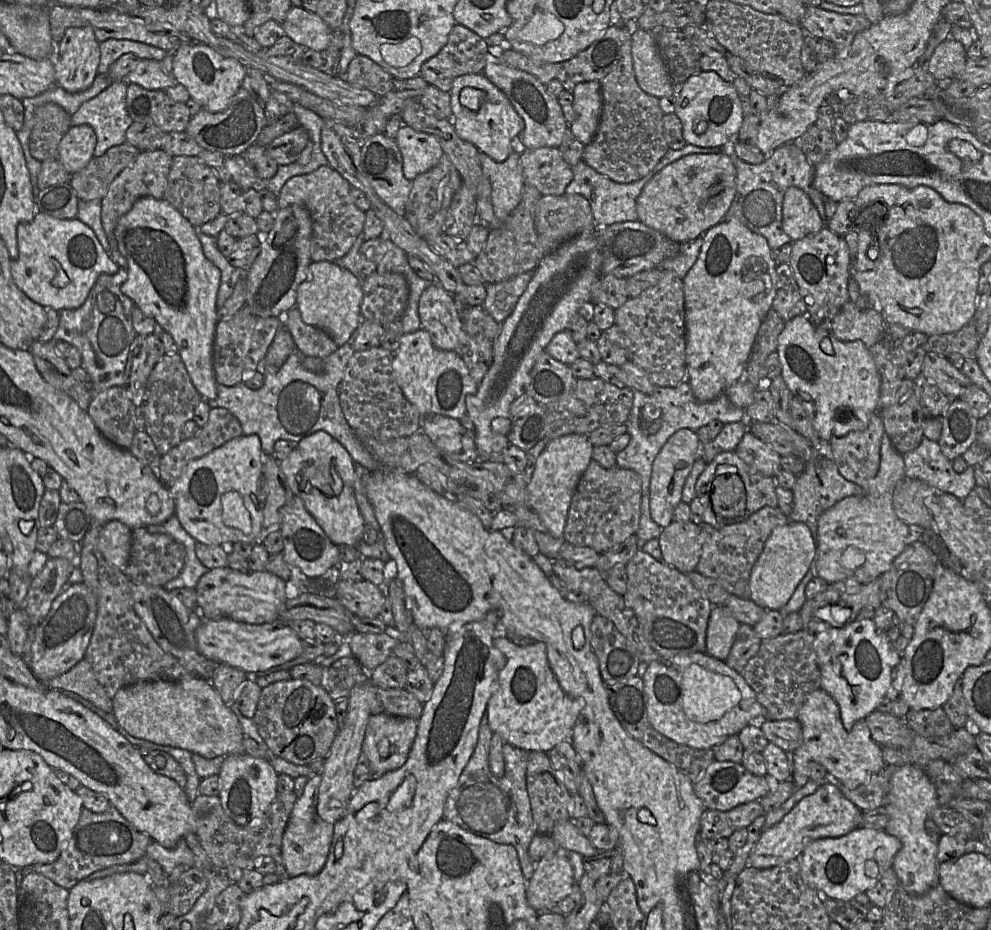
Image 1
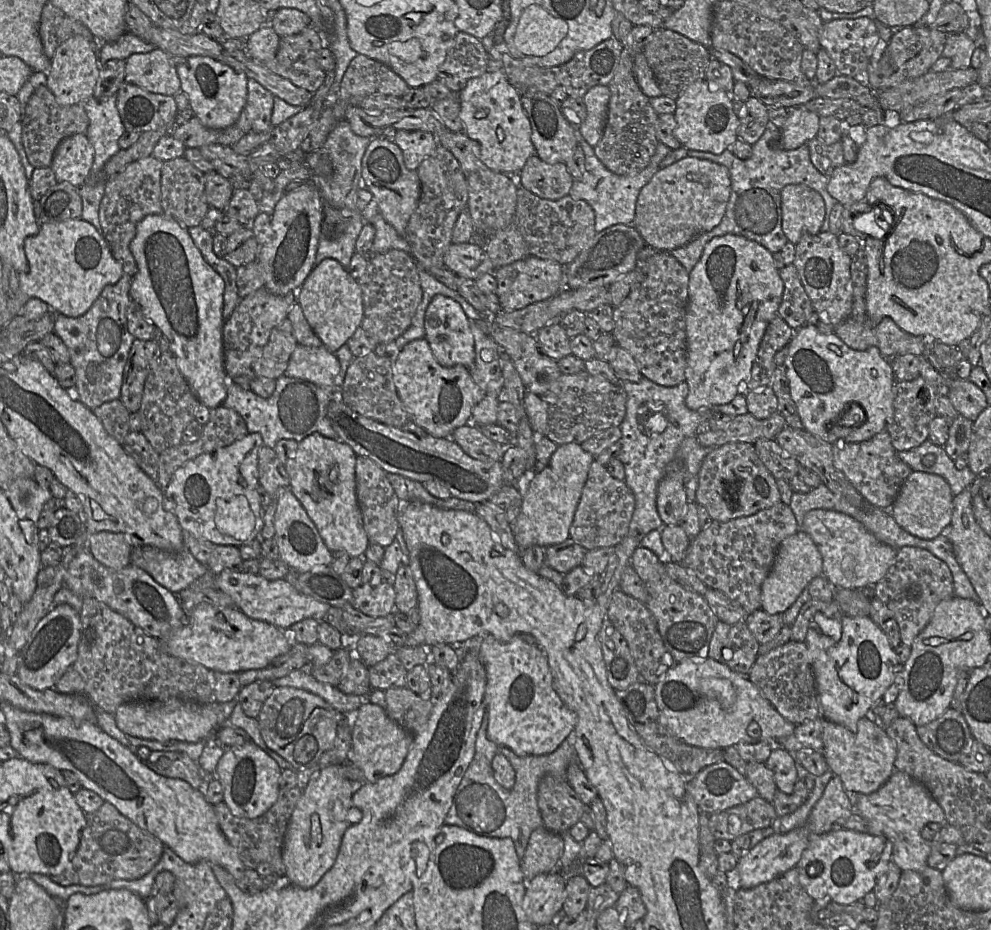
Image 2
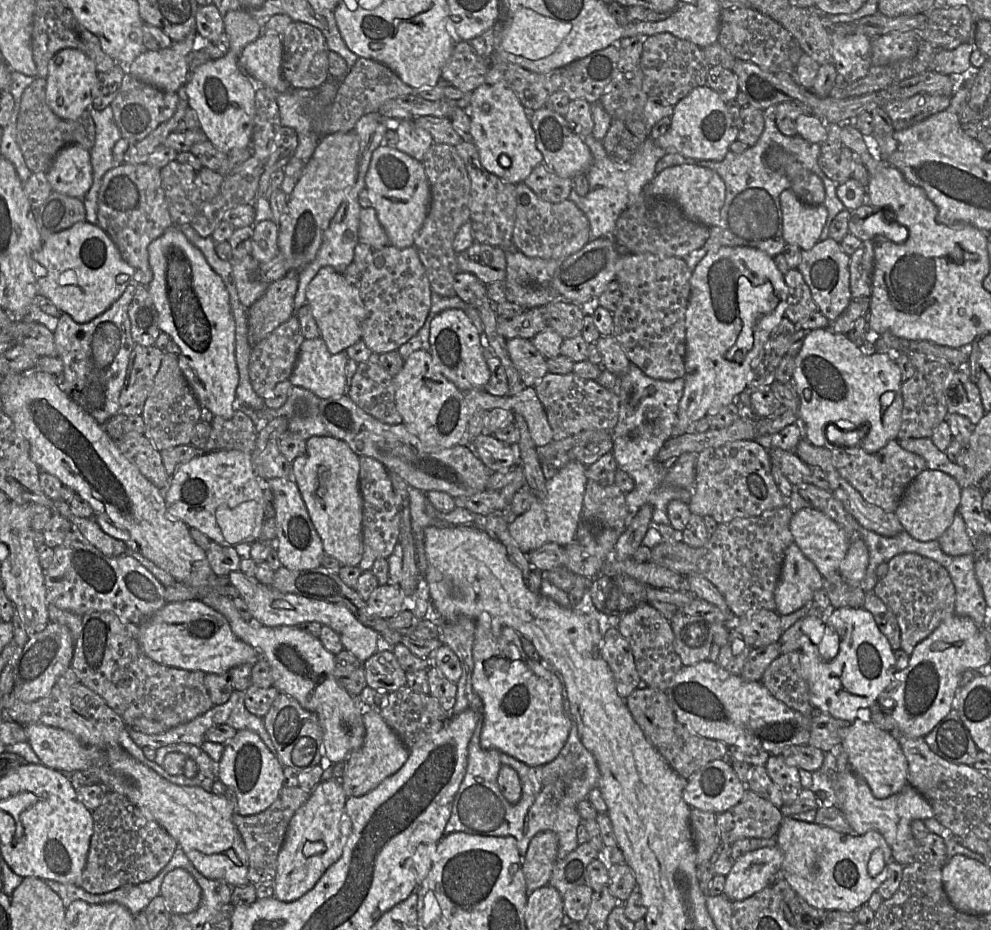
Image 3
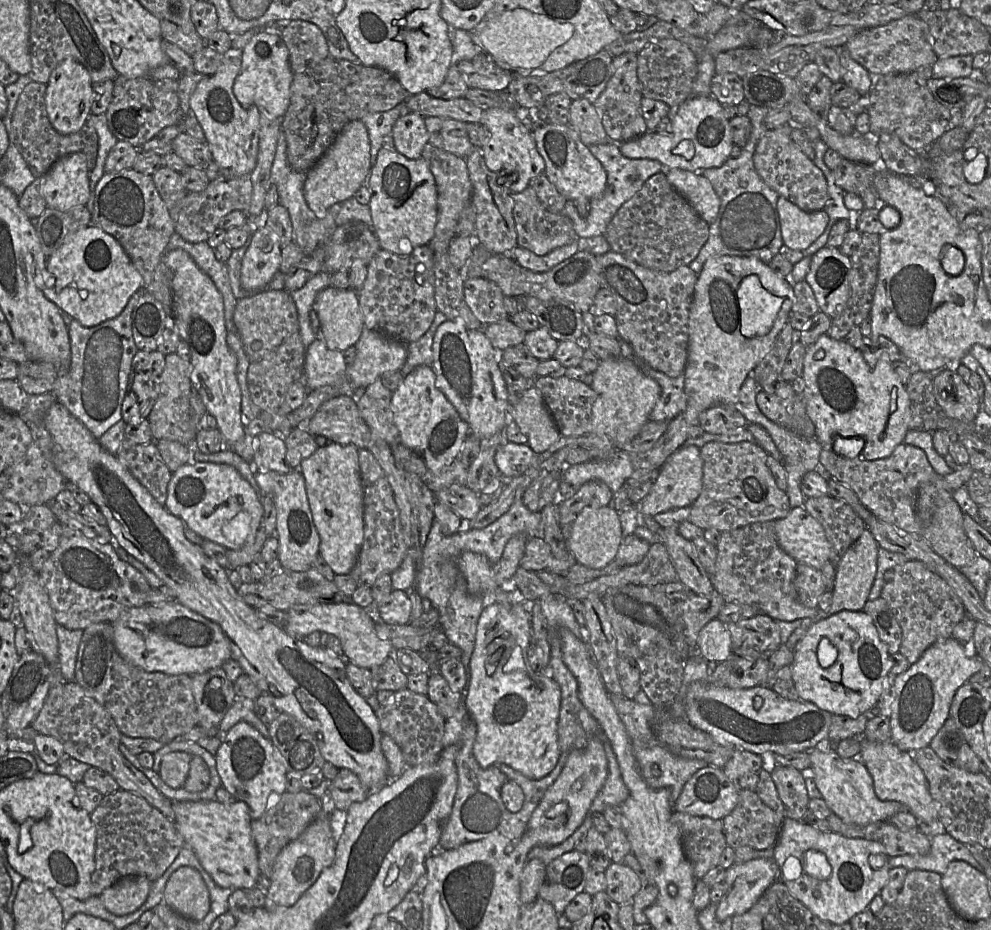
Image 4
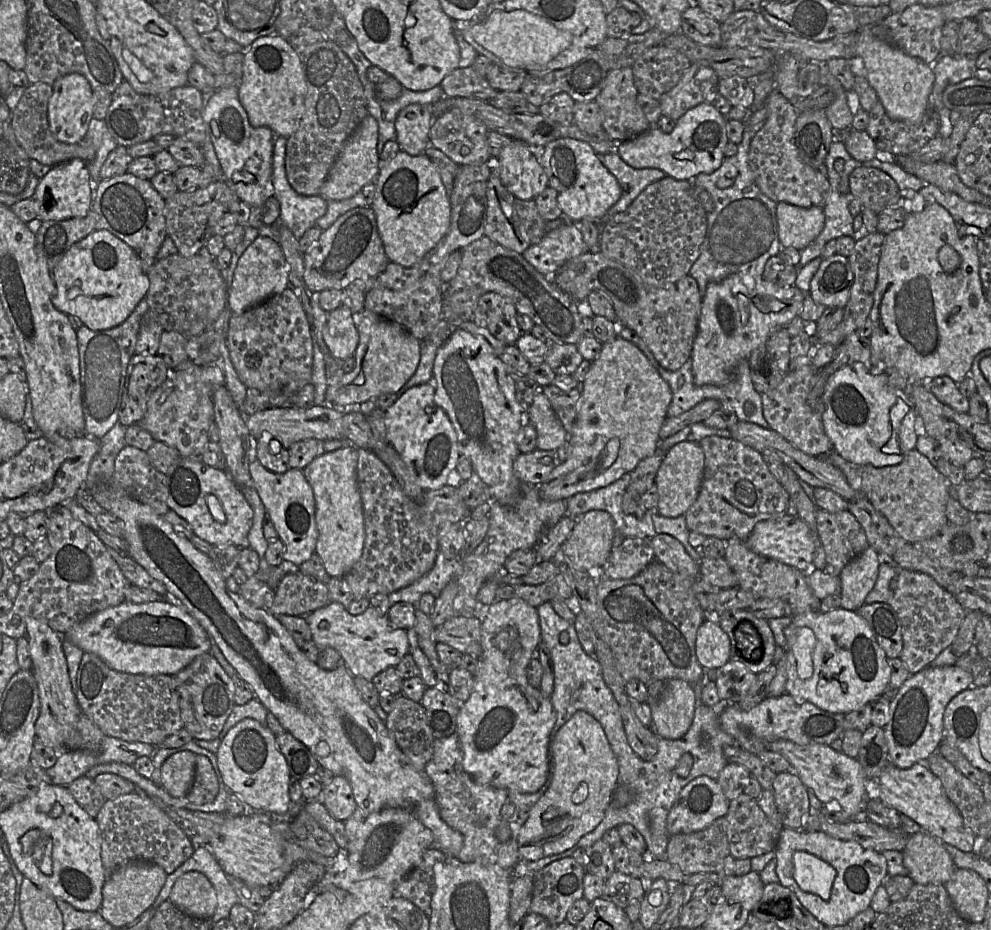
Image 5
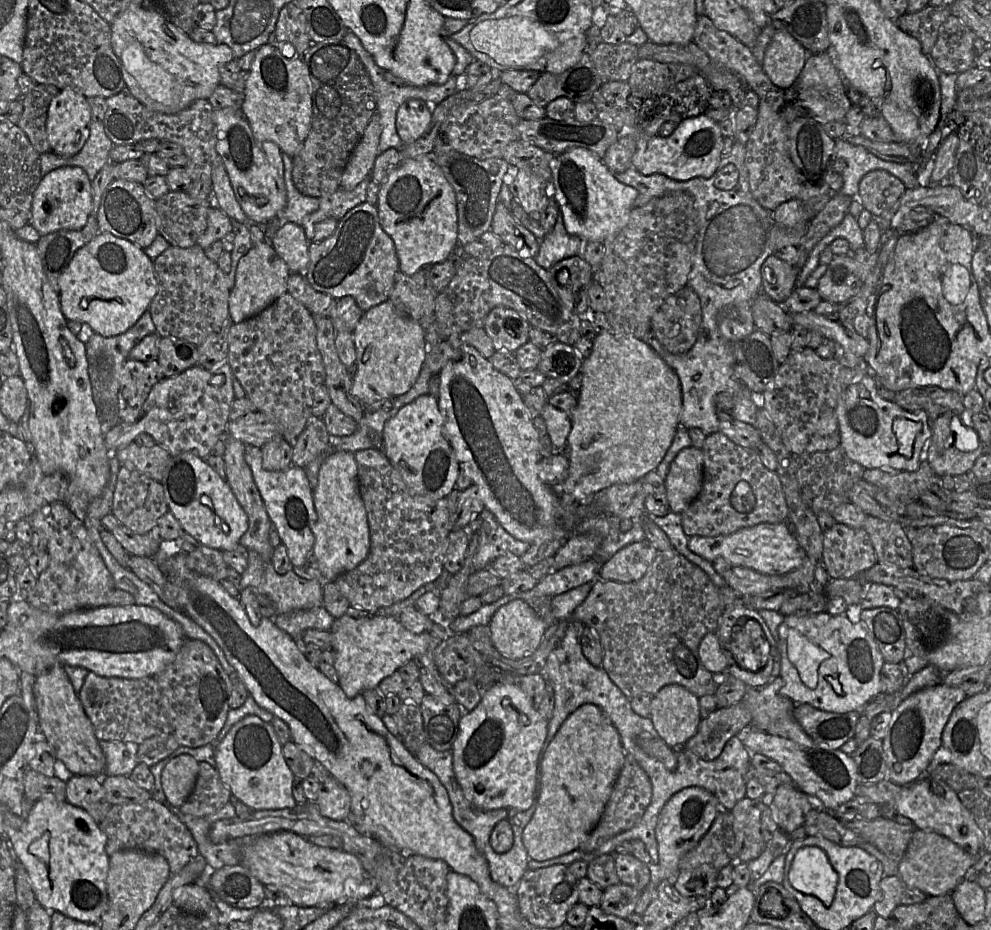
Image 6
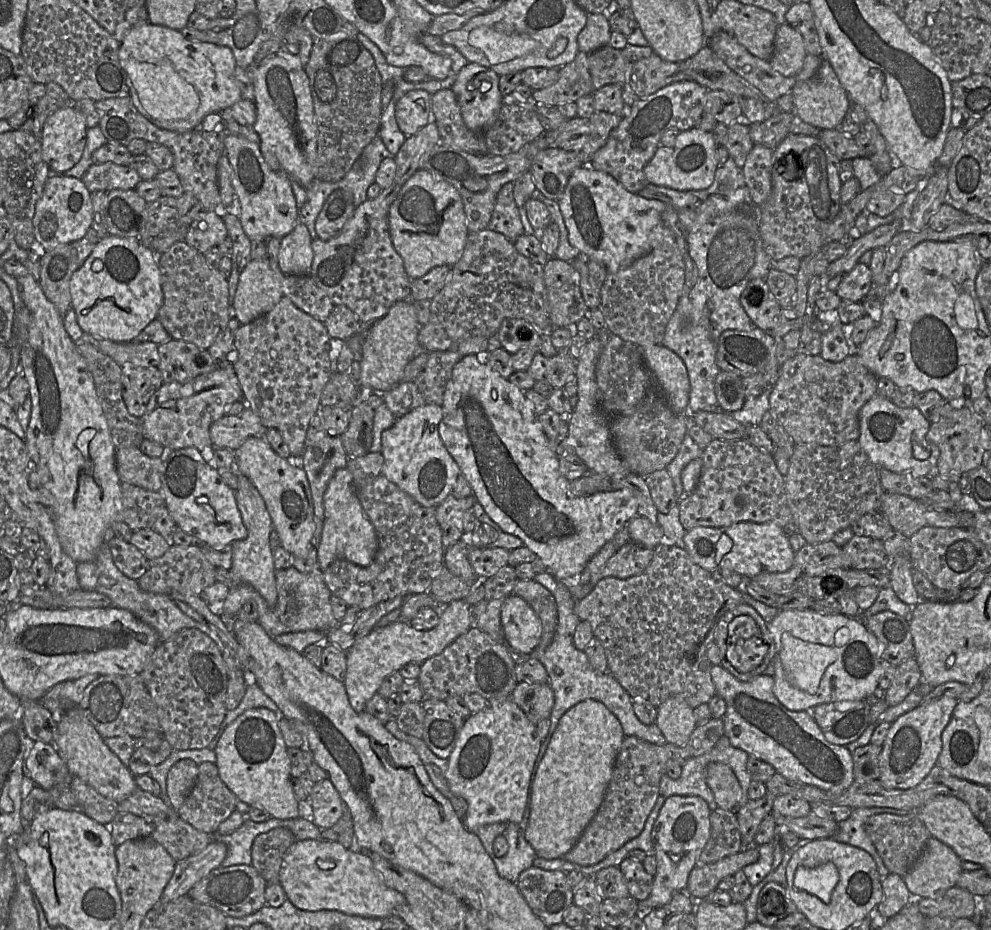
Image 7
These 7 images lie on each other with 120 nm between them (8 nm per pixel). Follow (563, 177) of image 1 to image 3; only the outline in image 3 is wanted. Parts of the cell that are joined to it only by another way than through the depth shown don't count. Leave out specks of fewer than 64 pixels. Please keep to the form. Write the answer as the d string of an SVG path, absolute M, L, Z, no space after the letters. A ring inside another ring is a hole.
M543 163L537 165L523 183L539 198L551 203L568 199L572 190L572 179L557 176Z

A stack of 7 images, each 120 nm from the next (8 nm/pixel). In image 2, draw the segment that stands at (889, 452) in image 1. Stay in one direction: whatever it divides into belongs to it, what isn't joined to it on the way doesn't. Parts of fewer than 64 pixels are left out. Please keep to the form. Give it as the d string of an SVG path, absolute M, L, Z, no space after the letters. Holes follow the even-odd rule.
M813 509L808 511L800 529L806 532L817 546L822 557L822 576L834 588L873 587L884 577L898 550L880 542L851 516L834 510Z

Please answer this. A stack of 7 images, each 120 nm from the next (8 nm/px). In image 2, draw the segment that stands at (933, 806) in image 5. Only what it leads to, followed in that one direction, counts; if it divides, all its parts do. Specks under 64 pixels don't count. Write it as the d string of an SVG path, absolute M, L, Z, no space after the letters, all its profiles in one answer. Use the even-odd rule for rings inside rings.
M862 717L857 722L857 732L851 732L845 726L823 719L823 755L829 769L840 777L844 788L848 792L871 794L877 791L892 775L897 751L894 742L887 735L885 727L877 725L867 717Z

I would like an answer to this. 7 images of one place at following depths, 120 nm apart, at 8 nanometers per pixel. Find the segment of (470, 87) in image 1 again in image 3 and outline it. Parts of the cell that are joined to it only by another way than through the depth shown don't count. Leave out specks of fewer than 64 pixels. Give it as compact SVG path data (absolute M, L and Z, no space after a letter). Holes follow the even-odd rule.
M494 64L490 65L484 83L472 92L468 114L473 143L482 166L503 182L523 183L531 171L543 163L528 111L508 86L504 72Z

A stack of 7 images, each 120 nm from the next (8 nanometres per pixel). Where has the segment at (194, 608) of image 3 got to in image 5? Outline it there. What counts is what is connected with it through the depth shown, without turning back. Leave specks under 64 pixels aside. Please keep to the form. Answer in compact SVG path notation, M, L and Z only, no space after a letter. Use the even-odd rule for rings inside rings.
M165 600L141 604L123 602L83 619L62 636L65 636L83 652L97 655L115 671L144 676L175 676L196 657L209 653L211 648L211 639L199 622L186 609Z

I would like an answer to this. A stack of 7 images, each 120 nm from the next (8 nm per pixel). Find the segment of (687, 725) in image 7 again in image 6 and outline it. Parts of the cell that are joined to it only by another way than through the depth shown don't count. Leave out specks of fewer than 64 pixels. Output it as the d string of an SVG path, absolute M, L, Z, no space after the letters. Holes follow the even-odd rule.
M666 685L651 699L650 719L660 738L669 747L678 749L697 732L702 719L699 710L699 698L681 685Z

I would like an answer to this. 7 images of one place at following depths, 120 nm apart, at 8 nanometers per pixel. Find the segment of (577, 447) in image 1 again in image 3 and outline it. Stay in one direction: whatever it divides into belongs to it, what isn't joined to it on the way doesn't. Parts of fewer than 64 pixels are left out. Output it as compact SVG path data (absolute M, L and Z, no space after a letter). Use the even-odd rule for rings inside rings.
M577 460L566 463L546 481L546 495L543 500L538 500L535 496L529 509L508 525L510 536L523 553L529 554L547 543L566 546L575 540L576 529L581 521L587 467Z

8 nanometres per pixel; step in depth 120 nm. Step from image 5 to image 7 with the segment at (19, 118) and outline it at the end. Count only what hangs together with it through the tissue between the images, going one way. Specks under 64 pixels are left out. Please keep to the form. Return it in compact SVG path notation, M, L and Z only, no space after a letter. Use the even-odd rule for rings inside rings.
M49 82L45 87L44 96L34 106L34 124L31 133L37 139L41 138L46 119L58 109L72 104L72 100L57 83Z

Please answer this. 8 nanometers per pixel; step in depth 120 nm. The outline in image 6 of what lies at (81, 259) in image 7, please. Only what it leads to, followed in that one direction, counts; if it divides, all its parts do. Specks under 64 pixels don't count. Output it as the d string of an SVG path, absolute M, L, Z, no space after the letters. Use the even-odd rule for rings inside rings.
M90 214L81 230L58 230L40 236L36 243L44 273L58 294L59 278L68 267L74 254L99 233L97 218Z

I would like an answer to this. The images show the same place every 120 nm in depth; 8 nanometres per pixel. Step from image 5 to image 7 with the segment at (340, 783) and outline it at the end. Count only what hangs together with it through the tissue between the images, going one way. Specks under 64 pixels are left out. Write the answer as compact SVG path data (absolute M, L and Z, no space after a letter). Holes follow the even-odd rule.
M328 777L315 783L307 800L312 806L311 821L321 829L333 826L343 816L343 801Z

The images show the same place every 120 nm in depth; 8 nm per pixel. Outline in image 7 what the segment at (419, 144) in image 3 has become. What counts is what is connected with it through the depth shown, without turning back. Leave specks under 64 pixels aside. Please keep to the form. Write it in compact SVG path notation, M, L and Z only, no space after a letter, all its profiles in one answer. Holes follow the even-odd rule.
M411 90L396 103L395 117L408 138L432 121L432 95L425 90Z

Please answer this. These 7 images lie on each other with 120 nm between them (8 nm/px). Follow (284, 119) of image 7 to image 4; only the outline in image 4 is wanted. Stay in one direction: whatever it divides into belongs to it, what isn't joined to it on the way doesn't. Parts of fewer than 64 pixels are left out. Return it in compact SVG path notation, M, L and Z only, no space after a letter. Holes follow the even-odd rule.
M259 33L242 51L241 68L235 79L233 92L244 108L254 105L260 115L269 119L282 119L289 106L293 76L289 64L289 51L282 37Z

